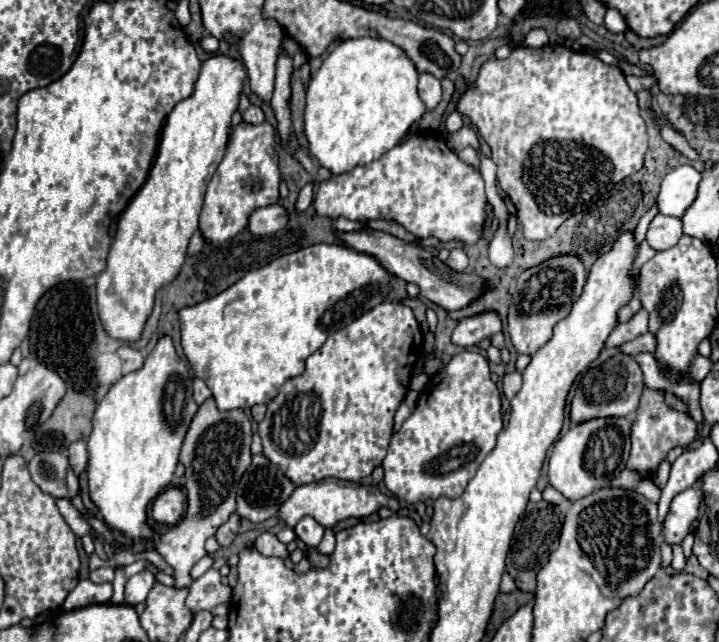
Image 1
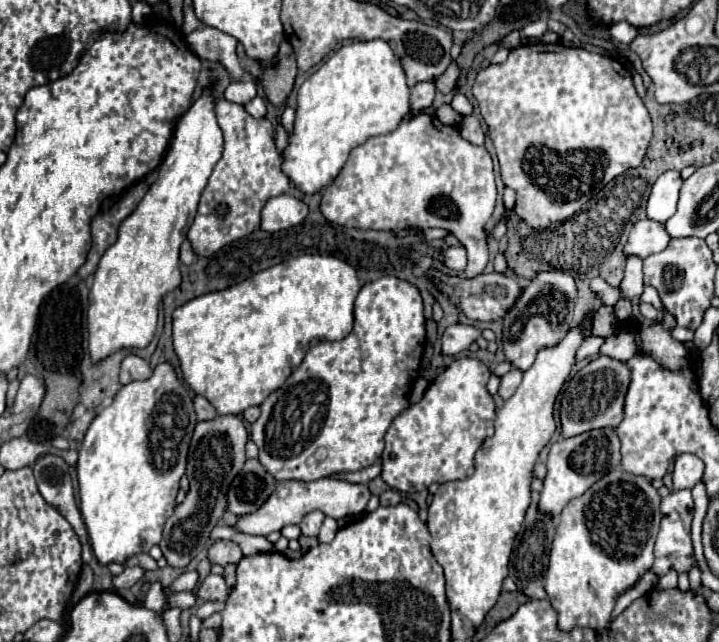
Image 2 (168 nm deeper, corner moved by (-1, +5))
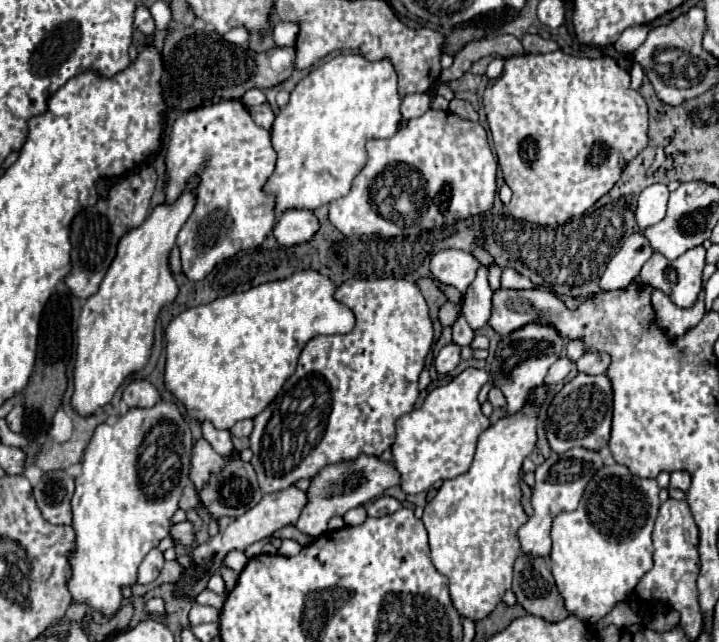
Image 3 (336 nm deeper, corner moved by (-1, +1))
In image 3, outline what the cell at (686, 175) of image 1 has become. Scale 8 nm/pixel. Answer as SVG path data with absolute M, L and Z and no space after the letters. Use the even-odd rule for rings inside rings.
M652 184L640 194L638 208L636 208L636 222L642 230L658 224L666 216L668 196L670 190L666 184Z

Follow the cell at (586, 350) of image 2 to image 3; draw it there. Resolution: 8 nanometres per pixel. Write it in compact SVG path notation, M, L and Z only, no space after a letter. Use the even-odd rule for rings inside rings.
M562 356L562 358L558 358L558 360L550 366L544 382L548 384L548 388L552 388L552 386L558 384L560 380L564 380L572 368L574 368L574 362L572 362L568 356Z

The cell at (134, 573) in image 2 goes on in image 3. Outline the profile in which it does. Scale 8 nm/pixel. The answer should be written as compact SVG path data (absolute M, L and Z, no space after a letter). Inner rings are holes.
M150 550L148 556L142 560L142 564L138 566L138 584L150 584L158 578L160 570L164 566L164 556L160 550Z

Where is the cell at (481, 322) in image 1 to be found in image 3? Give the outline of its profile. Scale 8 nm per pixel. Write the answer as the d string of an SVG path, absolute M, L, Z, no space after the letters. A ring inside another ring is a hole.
M450 342L450 344L446 344L438 352L438 356L434 360L434 366L436 366L438 374L448 374L448 372L452 372L458 366L458 362L460 362L460 350L462 348L456 342Z

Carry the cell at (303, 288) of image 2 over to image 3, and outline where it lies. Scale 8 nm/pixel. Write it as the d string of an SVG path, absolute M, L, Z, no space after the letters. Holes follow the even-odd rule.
M300 270L300 272L294 272L292 276L284 278L284 280L274 280L274 282L266 282L266 284L260 284L260 286L254 286L246 292L238 292L238 294L230 294L230 296L224 296L224 298L218 298L214 302L208 302L208 304L202 304L202 306L196 306L196 308L188 308L184 310L182 314L178 314L166 328L166 388L186 406L186 412L192 416L192 418L198 418L200 422L204 420L210 420L216 428L226 428L230 430L238 420L244 420L244 418L254 418L258 416L272 400L274 396L280 392L282 384L294 374L294 368L296 368L296 362L298 362L298 356L302 352L302 348L306 346L308 340L312 340L314 336L320 336L320 334L348 334L352 332L356 320L354 320L354 312L338 302L334 298L334 292L336 292L336 284L316 272L316 270Z

